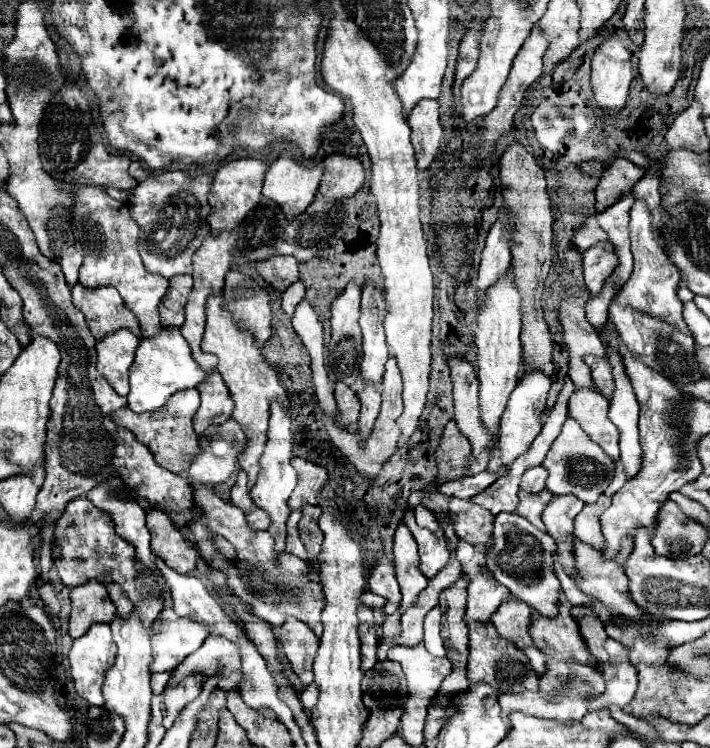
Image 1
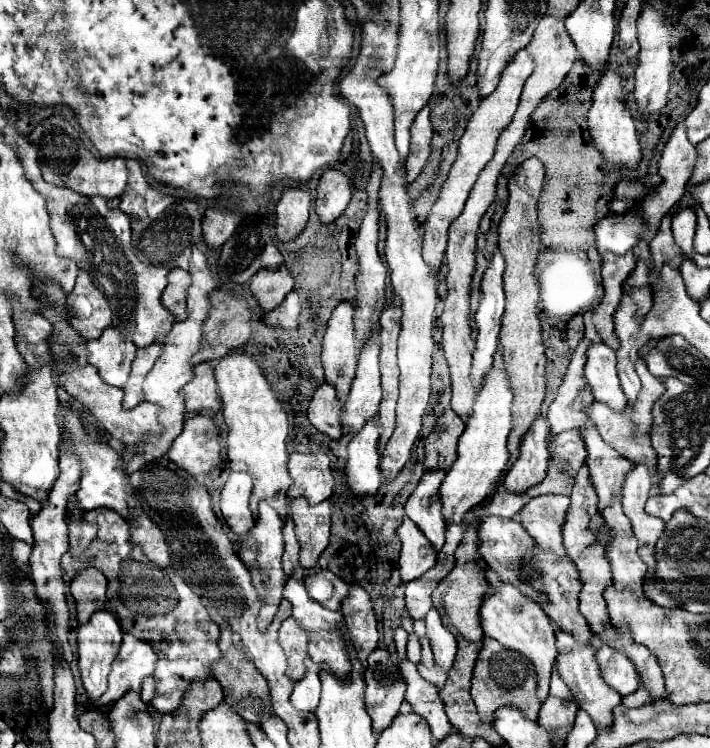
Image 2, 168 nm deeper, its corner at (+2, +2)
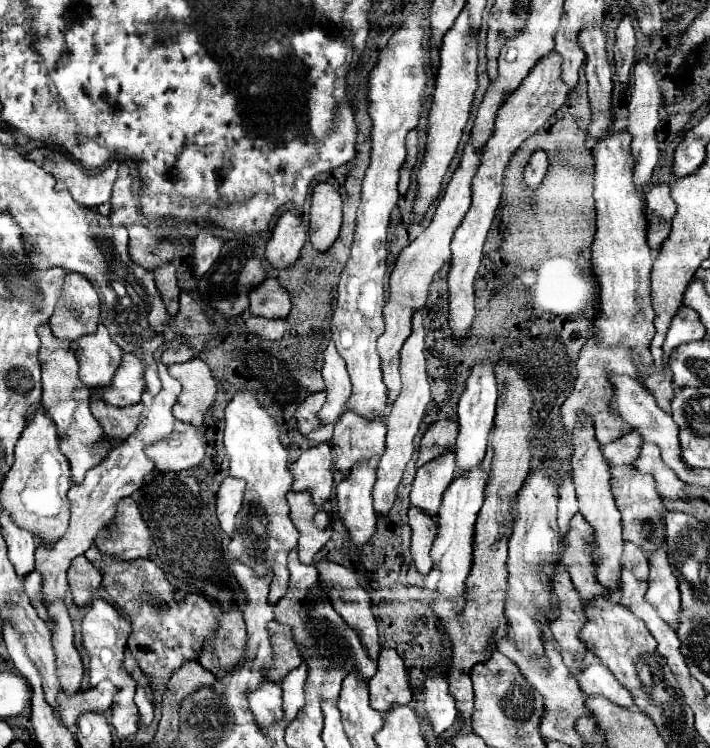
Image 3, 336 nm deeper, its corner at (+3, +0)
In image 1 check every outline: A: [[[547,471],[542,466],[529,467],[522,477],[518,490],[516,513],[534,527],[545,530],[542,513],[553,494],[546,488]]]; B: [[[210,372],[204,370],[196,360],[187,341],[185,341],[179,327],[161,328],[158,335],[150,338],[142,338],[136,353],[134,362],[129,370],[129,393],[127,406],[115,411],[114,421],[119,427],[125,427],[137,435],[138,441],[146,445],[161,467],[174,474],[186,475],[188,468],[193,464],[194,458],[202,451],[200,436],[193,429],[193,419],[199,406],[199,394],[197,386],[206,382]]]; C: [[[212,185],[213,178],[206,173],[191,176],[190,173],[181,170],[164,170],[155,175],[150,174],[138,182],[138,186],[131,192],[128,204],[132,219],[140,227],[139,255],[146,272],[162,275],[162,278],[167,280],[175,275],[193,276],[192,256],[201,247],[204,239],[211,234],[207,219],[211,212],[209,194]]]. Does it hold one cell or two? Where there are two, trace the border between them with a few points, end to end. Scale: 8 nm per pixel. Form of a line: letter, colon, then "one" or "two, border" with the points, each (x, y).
A: two, border (519, 490), (525, 489), (530, 492), (546, 490)
B: two, border (195, 388), (191, 387), (174, 392), (167, 402), (153, 410), (135, 412), (127, 406)
C: one

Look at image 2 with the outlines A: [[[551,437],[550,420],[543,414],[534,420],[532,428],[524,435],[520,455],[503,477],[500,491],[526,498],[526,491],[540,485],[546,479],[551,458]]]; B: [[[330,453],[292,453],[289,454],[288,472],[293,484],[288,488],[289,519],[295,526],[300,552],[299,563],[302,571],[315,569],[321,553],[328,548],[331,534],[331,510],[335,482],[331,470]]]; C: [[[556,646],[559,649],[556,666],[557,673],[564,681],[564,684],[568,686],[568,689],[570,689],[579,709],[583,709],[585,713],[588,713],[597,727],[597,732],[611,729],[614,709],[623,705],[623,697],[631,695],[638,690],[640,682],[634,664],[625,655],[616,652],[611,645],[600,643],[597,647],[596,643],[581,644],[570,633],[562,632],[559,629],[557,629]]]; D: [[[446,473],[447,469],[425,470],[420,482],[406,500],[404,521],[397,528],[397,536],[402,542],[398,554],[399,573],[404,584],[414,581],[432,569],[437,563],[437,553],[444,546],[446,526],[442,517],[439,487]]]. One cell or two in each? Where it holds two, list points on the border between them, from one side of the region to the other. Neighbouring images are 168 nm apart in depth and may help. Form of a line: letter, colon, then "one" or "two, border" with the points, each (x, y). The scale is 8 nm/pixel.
A: one
B: two, border (331, 499), (324, 499), (315, 504), (310, 504), (302, 496), (289, 500)
C: two, border (597, 647), (594, 658), (599, 668), (599, 675), (622, 698)
D: two, border (405, 516), (419, 528), (427, 540), (438, 550)

